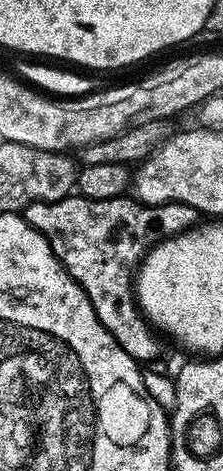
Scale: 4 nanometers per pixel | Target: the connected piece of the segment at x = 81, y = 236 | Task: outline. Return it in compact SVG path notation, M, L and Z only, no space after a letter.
M69 195L61 201L32 201L23 209L22 216L48 240L52 254L62 262L64 270L80 284L82 291L86 291L98 319L107 327L110 335L114 335L118 347L122 347L122 351L126 351L126 355L133 357L137 363L152 363L156 357L157 334L149 327L134 300L134 270L153 245L197 224L196 209L177 201L167 201L164 205L145 205L132 195L114 199L90 199Z

